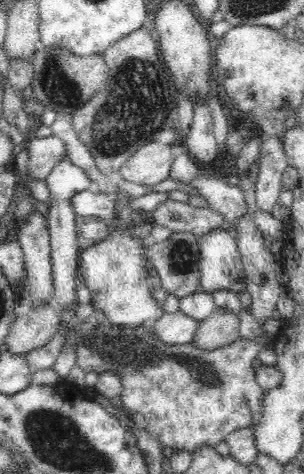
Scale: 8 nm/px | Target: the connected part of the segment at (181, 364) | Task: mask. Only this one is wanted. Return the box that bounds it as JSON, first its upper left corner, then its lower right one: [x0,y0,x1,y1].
[25,314,274,454]

